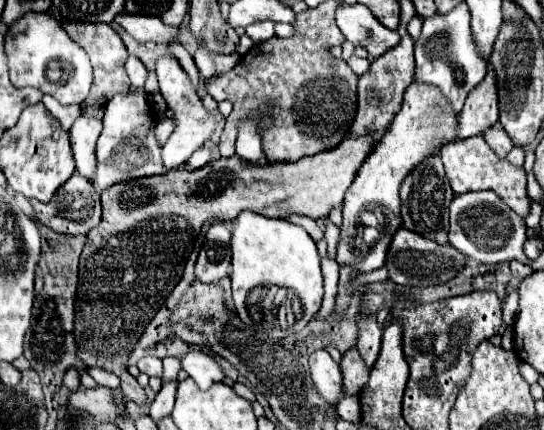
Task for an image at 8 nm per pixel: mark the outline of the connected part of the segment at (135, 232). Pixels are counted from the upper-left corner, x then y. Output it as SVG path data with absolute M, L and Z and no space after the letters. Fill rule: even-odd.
M356 138L356 140L342 140L336 148L332 150L326 150L326 152L320 152L316 156L308 156L308 158L302 158L298 162L292 162L292 164L266 164L266 166L260 166L260 164L250 164L238 156L230 156L230 158L218 158L218 160L212 160L208 162L206 166L198 168L198 170L180 170L180 168L174 168L174 170L168 170L166 174L158 174L158 176L150 176L150 178L138 178L138 180L126 180L126 182L118 182L110 188L106 188L102 192L102 222L92 228L88 232L88 240L86 240L86 246L80 254L80 268L78 268L78 292L76 292L76 302L74 302L74 340L76 340L76 356L78 360L86 366L86 368L92 368L92 366L98 366L98 368L104 368L104 370L110 370L114 372L120 382L122 382L122 392L126 394L128 400L144 406L146 402L146 394L144 394L144 388L136 382L134 376L130 376L130 372L126 370L126 362L138 342L138 338L142 336L144 328L150 324L150 320L154 318L154 314L160 310L160 306L164 304L164 300L168 298L168 294L174 290L174 286L180 282L182 278L182 272L184 272L184 264L192 252L192 246L194 246L194 240L196 236L200 234L202 230L202 224L208 222L208 220L234 220L240 212L244 210L250 210L250 212L256 212L256 214L262 214L262 216L268 216L268 218L288 218L292 214L298 214L298 216L308 216L308 218L326 218L328 212L336 206L342 204L344 200L344 194L350 186L350 182L354 180L354 172L358 172L358 166L362 164L362 158L366 158L366 154L370 154L370 150L374 148L374 144L370 142L370 138ZM166 242L172 242L172 246L166 246Z

